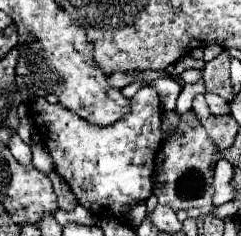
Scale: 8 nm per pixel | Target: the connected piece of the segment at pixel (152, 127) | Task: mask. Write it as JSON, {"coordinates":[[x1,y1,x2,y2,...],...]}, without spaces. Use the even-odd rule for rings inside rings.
{"coordinates":[[150,85,142,87,136,97,132,97,132,113,108,129,96,129,96,125,80,121,80,117,62,105,52,105,42,97,30,105,30,111,38,131,46,137,44,145,52,155,54,169,72,187,78,203,90,213,106,209,112,211,110,217,120,217,152,195,154,157,162,145,164,133,160,99]]}

